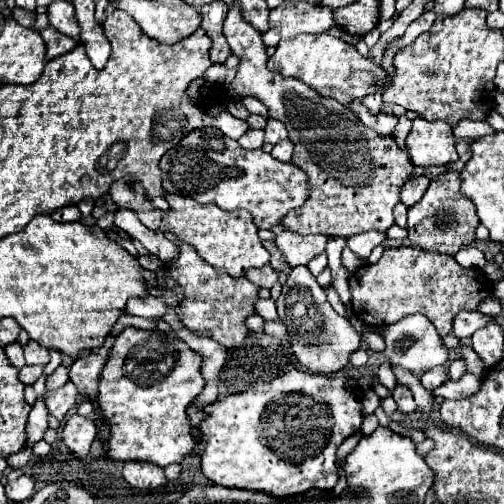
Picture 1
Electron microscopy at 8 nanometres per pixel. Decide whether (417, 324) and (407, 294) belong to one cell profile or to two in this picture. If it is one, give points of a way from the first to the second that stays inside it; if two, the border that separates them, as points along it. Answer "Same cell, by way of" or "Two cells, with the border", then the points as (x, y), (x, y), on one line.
Two cells, with the border (381, 327), (396, 324), (407, 316), (419, 313), (424, 314), (433, 322), (437, 332), (442, 337)

